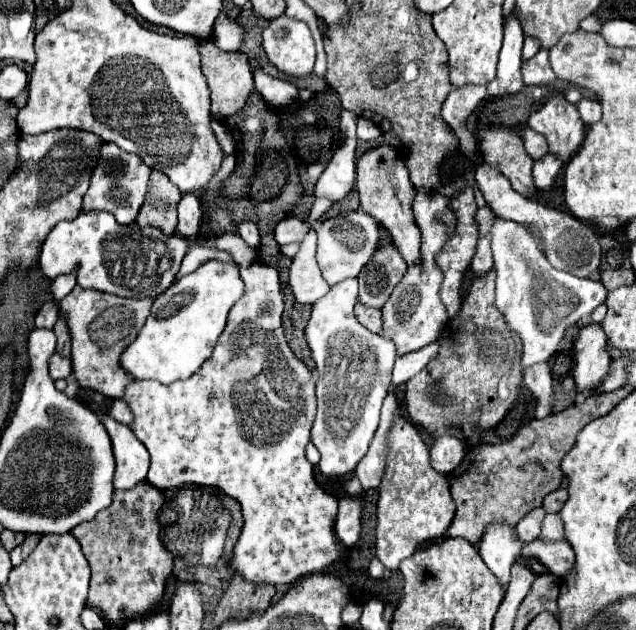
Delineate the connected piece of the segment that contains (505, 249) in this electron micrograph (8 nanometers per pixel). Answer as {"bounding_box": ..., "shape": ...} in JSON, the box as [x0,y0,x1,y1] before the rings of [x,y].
{"bounding_box":[491,217,609,371],"shape":[[[497,217],[491,231],[491,249],[497,269],[495,301],[509,327],[519,333],[523,341],[521,371],[527,371],[537,363],[545,363],[557,351],[565,329],[583,317],[587,319],[595,307],[605,303],[609,291],[601,281],[581,279],[567,271],[557,271],[537,249],[533,237],[519,223],[509,219]]]}

